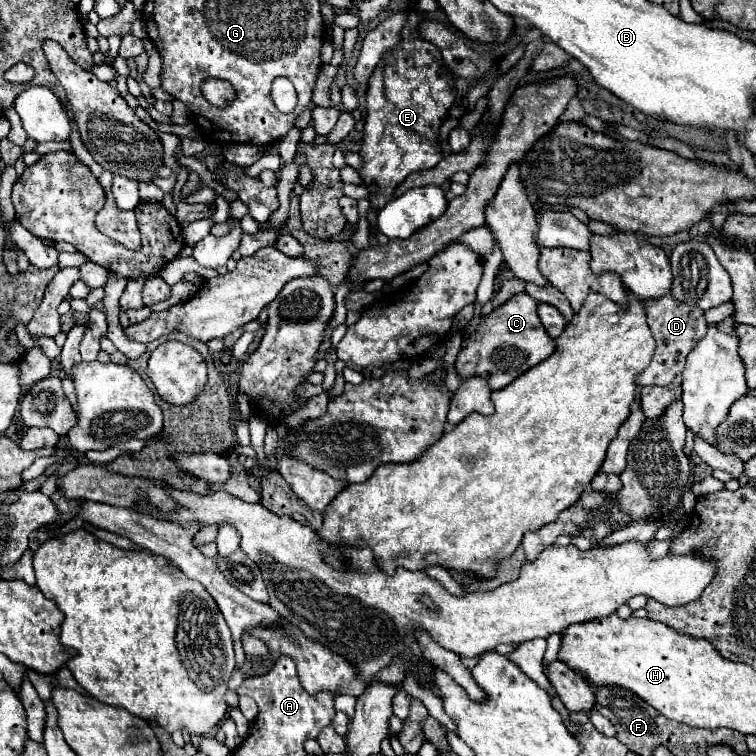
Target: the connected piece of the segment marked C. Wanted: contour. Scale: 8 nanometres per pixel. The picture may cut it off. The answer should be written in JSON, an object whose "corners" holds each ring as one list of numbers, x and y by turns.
{"corners":[[524,291,516,293,504,305,494,309,490,315,480,315,480,325,468,335,466,345,456,357,456,371,460,377,484,377,490,389,502,389,520,377,530,367,550,357,556,349,554,339,544,331,538,313,538,303]]}

